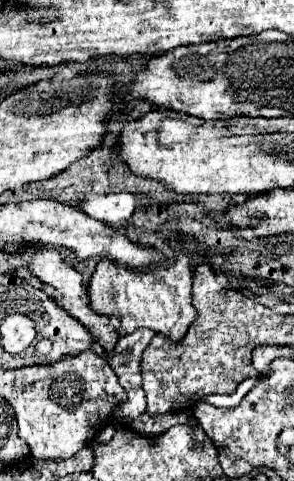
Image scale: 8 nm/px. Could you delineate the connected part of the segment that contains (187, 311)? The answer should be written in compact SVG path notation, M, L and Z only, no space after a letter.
M176 248L176 264L168 266L168 274L140 274L132 272L116 262L100 260L96 272L90 280L90 308L102 316L120 316L118 334L130 334L138 328L150 328L156 334L178 342L188 332L188 326L196 318L196 308L192 306L192 270L188 256Z

